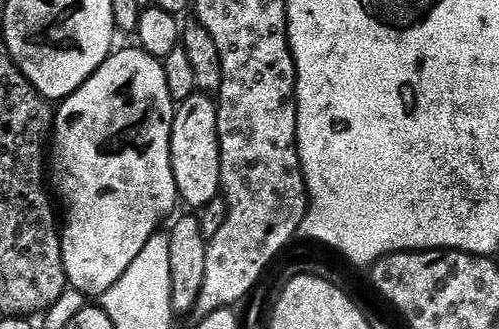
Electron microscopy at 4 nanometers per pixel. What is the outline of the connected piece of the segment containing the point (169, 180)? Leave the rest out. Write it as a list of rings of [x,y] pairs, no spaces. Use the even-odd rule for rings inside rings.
[[[138,48],[116,49],[103,61],[99,70],[93,72],[93,76],[89,80],[85,80],[85,84],[81,84],[81,88],[77,88],[77,92],[73,92],[68,98],[64,98],[58,103],[53,114],[53,141],[49,146],[49,182],[53,187],[54,197],[58,201],[59,198],[63,201],[63,210],[67,213],[67,223],[64,221],[61,226],[61,237],[63,239],[63,263],[72,291],[80,290],[83,294],[95,294],[95,296],[102,296],[105,292],[109,292],[109,288],[113,288],[113,284],[117,284],[117,280],[121,280],[121,276],[125,276],[129,264],[133,264],[133,260],[137,260],[137,256],[141,256],[141,248],[145,248],[145,244],[149,244],[149,240],[154,234],[160,233],[162,226],[159,225],[163,221],[166,223],[176,213],[176,211],[174,212],[175,202],[180,201],[180,196],[171,163],[171,133],[173,132],[176,109],[177,103],[171,98],[169,86],[166,84],[163,62]]]

